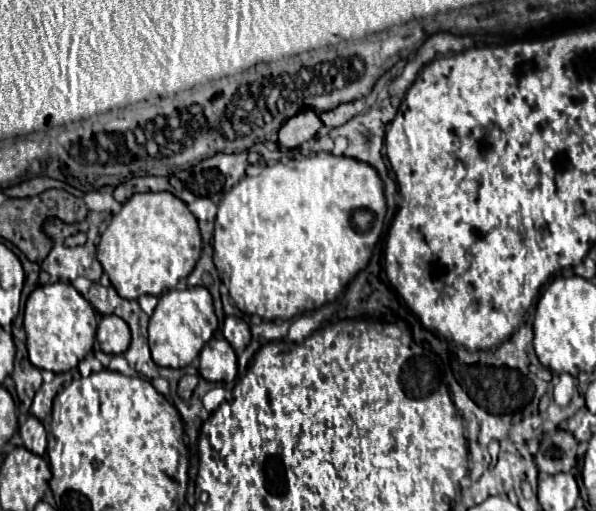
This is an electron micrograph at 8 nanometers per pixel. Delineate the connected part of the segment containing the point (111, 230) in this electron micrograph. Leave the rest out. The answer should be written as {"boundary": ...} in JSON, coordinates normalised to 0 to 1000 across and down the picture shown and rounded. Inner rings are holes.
{"boundary":[[[228,378],[205,401],[205,409],[188,425],[181,448],[168,460],[164,511],[201,581],[232,585],[235,577],[268,577],[272,569],[295,562],[305,542],[315,542],[336,503],[336,476],[332,432],[305,389],[289,378]]]}

